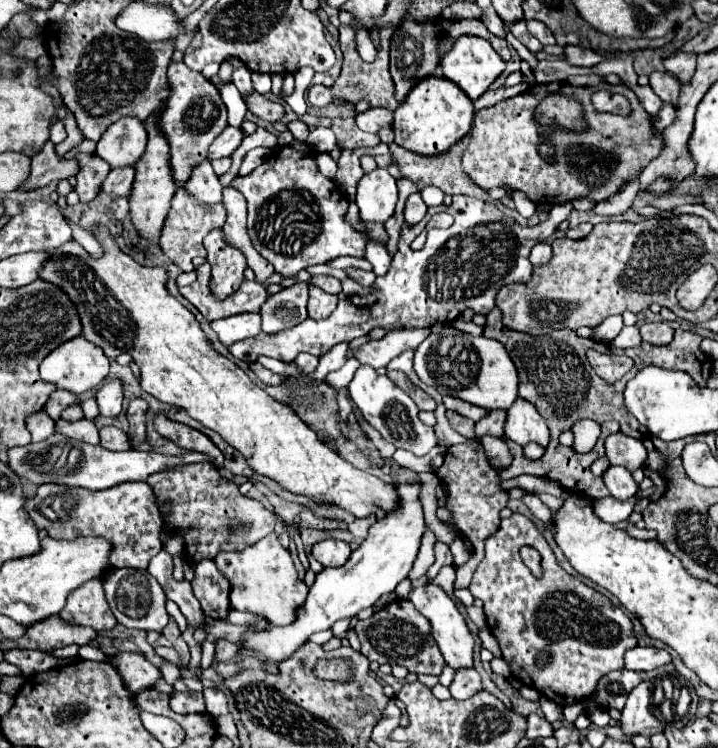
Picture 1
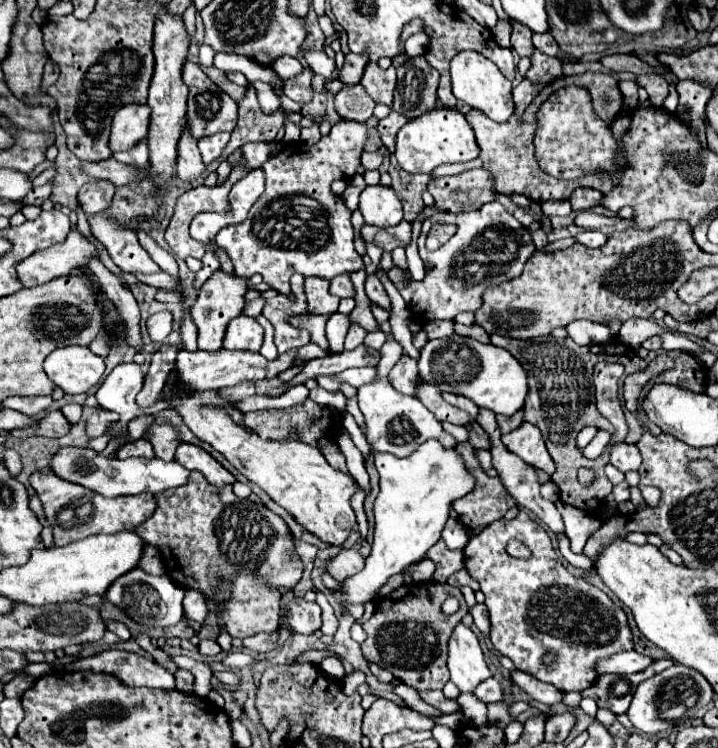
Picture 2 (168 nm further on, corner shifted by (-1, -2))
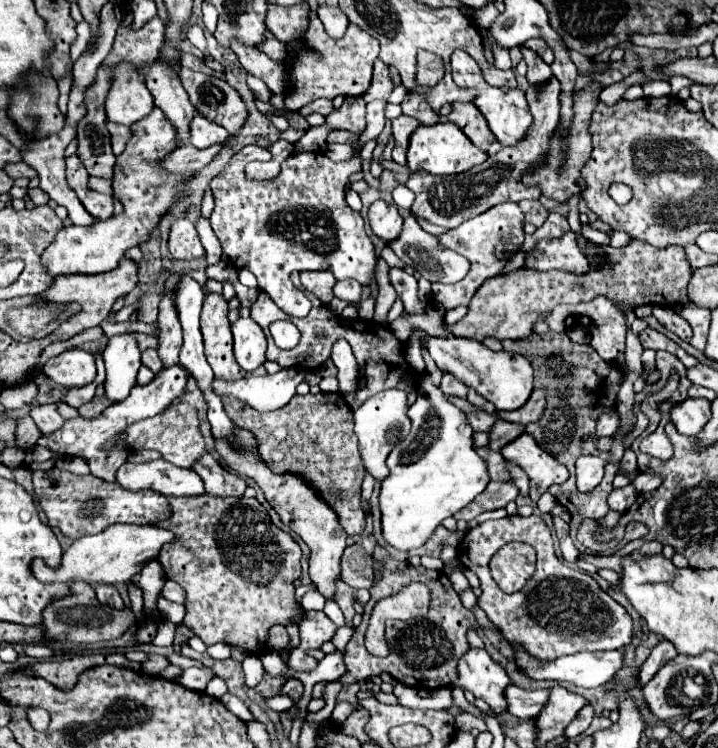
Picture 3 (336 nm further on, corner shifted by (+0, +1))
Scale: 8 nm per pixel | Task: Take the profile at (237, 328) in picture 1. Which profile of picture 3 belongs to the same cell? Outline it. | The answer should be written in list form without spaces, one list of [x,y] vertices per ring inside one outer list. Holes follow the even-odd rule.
[[[238,318],[232,324],[234,356],[246,372],[254,372],[266,362],[266,336],[250,318]]]

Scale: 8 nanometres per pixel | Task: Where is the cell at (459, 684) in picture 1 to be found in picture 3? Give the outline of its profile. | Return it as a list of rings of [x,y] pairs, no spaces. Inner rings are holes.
[[[510,686],[510,690],[506,690],[506,698],[510,702],[510,714],[526,720],[526,718],[538,718],[538,714],[542,712],[542,708],[546,706],[550,696],[550,690],[522,690],[518,686]]]

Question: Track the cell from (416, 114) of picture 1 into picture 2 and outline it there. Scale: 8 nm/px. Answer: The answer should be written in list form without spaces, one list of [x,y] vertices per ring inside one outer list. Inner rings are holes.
[[[435,107],[415,119],[409,119],[397,133],[395,157],[409,173],[431,173],[443,163],[463,163],[479,155],[475,133],[457,107]]]

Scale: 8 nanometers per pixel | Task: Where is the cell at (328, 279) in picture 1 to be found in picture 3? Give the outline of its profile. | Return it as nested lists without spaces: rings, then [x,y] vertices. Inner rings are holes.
[[[354,280],[336,282],[334,296],[340,300],[346,300],[346,302],[358,302],[362,296],[362,286],[358,286],[358,282],[354,282]]]

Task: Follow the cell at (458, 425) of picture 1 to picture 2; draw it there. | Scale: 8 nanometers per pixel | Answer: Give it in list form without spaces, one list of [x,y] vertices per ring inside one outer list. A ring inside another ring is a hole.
[[[471,421],[469,425],[465,425],[469,431],[469,443],[475,449],[489,449],[489,437],[485,435],[484,430],[479,426],[476,421]]]

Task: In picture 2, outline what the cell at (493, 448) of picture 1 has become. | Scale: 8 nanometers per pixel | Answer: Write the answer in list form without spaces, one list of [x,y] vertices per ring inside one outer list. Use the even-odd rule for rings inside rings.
[[[481,409],[481,411],[479,411],[479,417],[477,417],[477,423],[479,423],[479,425],[485,429],[485,433],[489,435],[489,441],[491,441],[489,451],[491,451],[491,455],[493,455],[493,467],[497,469],[499,479],[501,479],[503,487],[507,489],[507,493],[517,501],[517,505],[521,505],[521,507],[533,511],[553,533],[563,533],[561,515],[559,515],[557,507],[555,507],[551,501],[545,501],[545,499],[541,497],[541,493],[539,493],[539,481],[537,481],[537,475],[535,475],[533,467],[527,465],[519,455],[511,453],[511,451],[503,445],[499,427],[497,427],[497,423],[495,423],[495,413],[491,413],[491,411],[487,411],[487,409]]]

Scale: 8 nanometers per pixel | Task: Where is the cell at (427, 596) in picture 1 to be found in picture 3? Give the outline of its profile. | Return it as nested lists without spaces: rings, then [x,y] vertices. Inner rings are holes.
[[[472,648],[472,650],[468,650],[464,654],[464,658],[462,658],[460,666],[458,666],[458,682],[454,682],[454,686],[470,690],[476,698],[482,698],[496,716],[508,712],[508,702],[506,702],[504,692],[506,692],[506,688],[510,684],[512,684],[512,680],[508,678],[506,670],[500,664],[496,664],[486,650],[476,650],[476,648]]]

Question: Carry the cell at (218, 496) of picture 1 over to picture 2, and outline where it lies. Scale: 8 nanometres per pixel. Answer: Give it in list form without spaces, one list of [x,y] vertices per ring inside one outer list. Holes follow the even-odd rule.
[[[191,471],[189,481],[185,485],[167,489],[163,493],[155,495],[155,499],[157,499],[155,513],[143,525],[139,525],[135,529],[135,533],[143,541],[157,545],[161,549],[163,561],[165,561],[165,571],[173,581],[177,581],[179,585],[185,585],[189,589],[197,589],[205,595],[207,605],[209,605],[209,617],[207,617],[207,627],[201,627],[201,631],[197,631],[199,639],[215,639],[219,635],[219,625],[225,625],[227,631],[231,633],[231,637],[239,637],[239,639],[257,635],[257,633],[265,633],[265,631],[267,633],[277,631],[279,629],[279,599],[281,599],[279,587],[297,585],[297,581],[301,579],[301,573],[303,573],[303,563],[295,555],[287,523],[261,503],[253,503],[249,499],[241,501],[233,493],[231,485],[229,485],[229,503],[223,503],[223,501],[227,501],[225,489],[227,489],[227,485],[223,485],[223,487],[211,485],[199,471]],[[219,577],[227,577],[233,583],[231,601],[225,605],[223,611],[219,611],[213,605],[213,589],[217,587]]]

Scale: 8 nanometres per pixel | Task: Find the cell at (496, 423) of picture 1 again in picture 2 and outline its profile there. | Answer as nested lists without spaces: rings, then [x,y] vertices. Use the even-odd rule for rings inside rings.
[[[517,411],[517,413],[511,415],[511,417],[497,415],[497,425],[499,425],[501,433],[511,433],[511,431],[517,429],[521,423],[523,423],[523,411]]]

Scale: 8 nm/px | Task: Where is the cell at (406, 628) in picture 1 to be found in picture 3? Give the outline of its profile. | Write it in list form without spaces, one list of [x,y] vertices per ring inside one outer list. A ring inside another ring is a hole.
[[[376,544],[372,558],[376,562],[382,562],[382,580],[370,590],[370,600],[364,606],[364,614],[362,614],[362,624],[356,628],[352,640],[348,642],[346,648],[346,656],[344,662],[348,666],[348,672],[340,678],[340,682],[344,686],[354,684],[358,680],[366,680],[372,676],[378,676],[382,672],[388,672],[392,678],[396,678],[398,682],[406,684],[406,686],[416,686],[416,688],[442,688],[442,686],[452,686],[458,678],[458,662],[460,658],[470,650],[468,640],[466,640],[466,632],[470,628],[478,628],[478,622],[472,614],[472,610],[466,610],[456,594],[456,590],[452,588],[446,572],[442,570],[426,570],[424,566],[414,568],[410,562],[400,562],[394,560],[382,546]],[[408,582],[424,582],[430,592],[432,592],[432,602],[430,602],[430,610],[424,618],[418,620],[408,620],[408,622],[386,622],[386,640],[390,644],[390,656],[388,658],[376,658],[372,656],[366,646],[364,646],[364,632],[372,614],[372,608],[378,600],[382,600],[384,596],[396,594],[400,592]]]

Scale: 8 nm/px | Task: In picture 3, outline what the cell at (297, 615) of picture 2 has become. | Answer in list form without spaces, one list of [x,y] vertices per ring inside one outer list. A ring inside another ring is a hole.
[[[306,612],[306,618],[300,626],[302,648],[322,648],[324,642],[330,642],[336,634],[336,624],[324,612]]]

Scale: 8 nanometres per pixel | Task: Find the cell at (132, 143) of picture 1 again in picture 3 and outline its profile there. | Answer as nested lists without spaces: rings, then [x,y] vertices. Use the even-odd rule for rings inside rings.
[[[118,62],[112,70],[110,92],[106,96],[106,114],[112,122],[130,126],[136,120],[148,116],[154,108],[142,76],[130,62]]]

